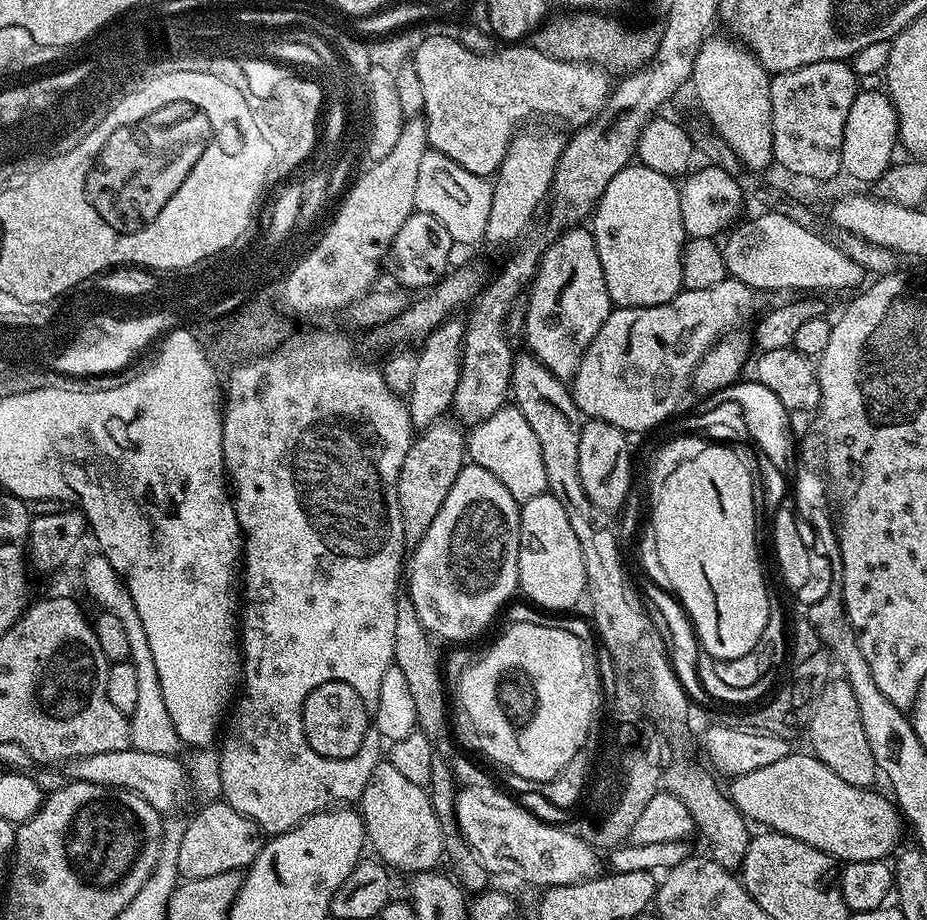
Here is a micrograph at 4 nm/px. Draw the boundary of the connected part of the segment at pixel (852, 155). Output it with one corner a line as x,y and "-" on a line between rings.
859,91
850,106
843,130
843,162
841,169
858,182
875,183
893,163
894,146
897,147
899,132
897,116
887,93
883,91

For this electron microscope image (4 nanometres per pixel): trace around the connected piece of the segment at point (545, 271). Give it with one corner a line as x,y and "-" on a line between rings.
577,226
562,232
546,254
542,254
542,262
532,279
530,291
527,293
529,312
526,314
522,337
528,343
527,351
546,366
546,370
557,379
568,382
576,375
578,366
590,346
590,342
602,330
602,322
613,310
613,302
606,290
606,278
602,274
602,262
598,262
598,250
587,227

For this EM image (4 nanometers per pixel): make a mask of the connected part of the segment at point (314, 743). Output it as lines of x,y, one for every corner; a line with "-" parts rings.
324,682
306,696
303,703
303,732
310,748
334,760
353,757
370,730
370,709
349,683

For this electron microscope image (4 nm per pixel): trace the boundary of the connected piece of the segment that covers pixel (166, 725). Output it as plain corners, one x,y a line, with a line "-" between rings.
99,554
85,558
80,576
84,579
85,590
100,606
112,612
118,622
122,622
126,635
130,638
130,659
134,670
138,670
138,702
128,721
131,747
146,750
146,754
176,756
182,748
178,730
174,730
174,722
170,722
170,714
166,711
166,702
162,698
162,682
158,682
158,670
154,667
154,654
150,654
150,642
146,639
138,606
134,606
134,598
130,598
130,590
124,585
124,579
118,574
118,570
114,570
114,566
110,566
105,556

